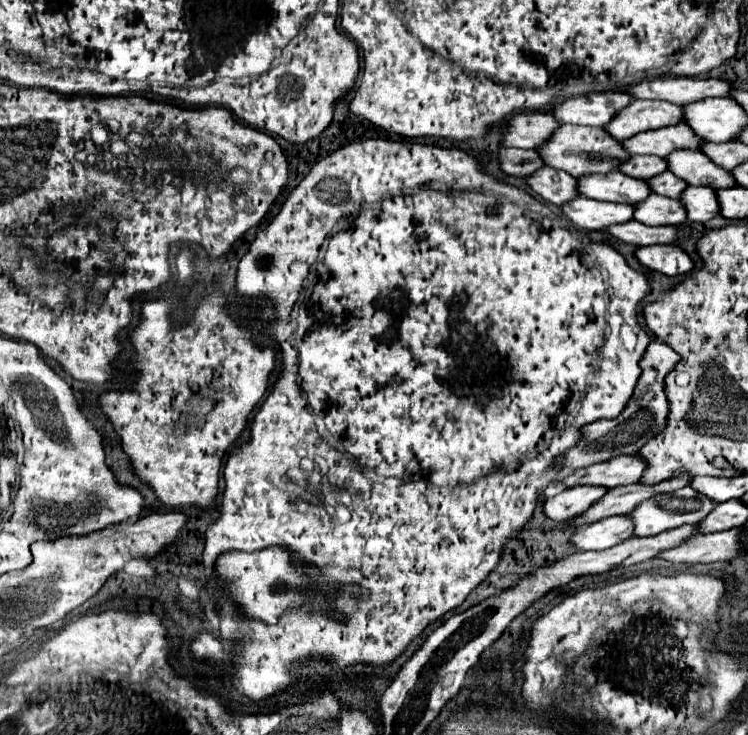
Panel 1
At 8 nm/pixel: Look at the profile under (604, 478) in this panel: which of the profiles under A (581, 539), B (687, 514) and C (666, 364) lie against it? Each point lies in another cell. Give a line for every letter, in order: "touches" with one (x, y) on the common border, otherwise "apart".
A: apart
B: apart
C: touches (607, 460)

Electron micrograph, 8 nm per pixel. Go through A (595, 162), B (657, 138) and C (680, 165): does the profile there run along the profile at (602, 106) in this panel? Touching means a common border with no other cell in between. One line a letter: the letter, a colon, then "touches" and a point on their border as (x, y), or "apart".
A: touches (583, 125)
B: apart
C: apart

